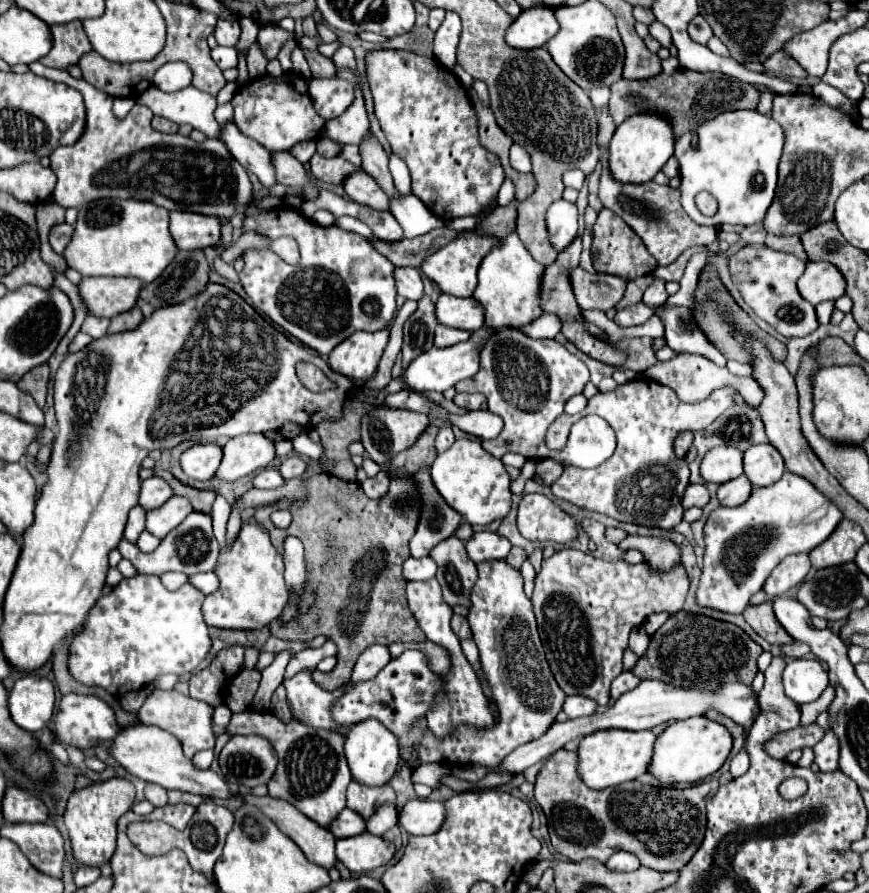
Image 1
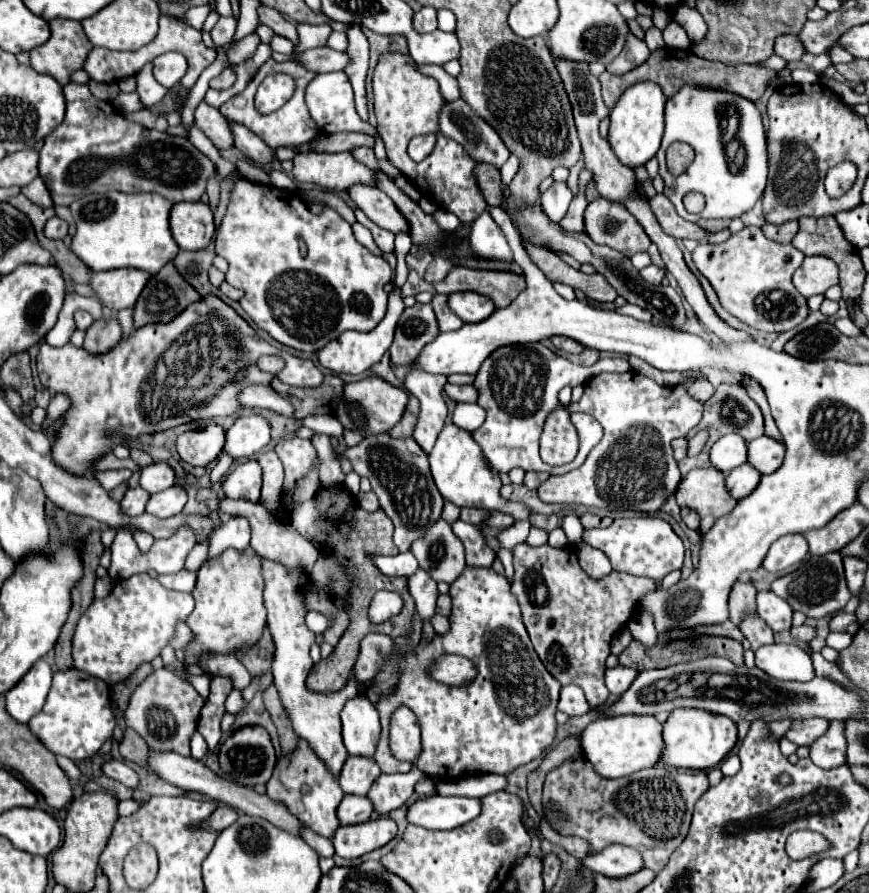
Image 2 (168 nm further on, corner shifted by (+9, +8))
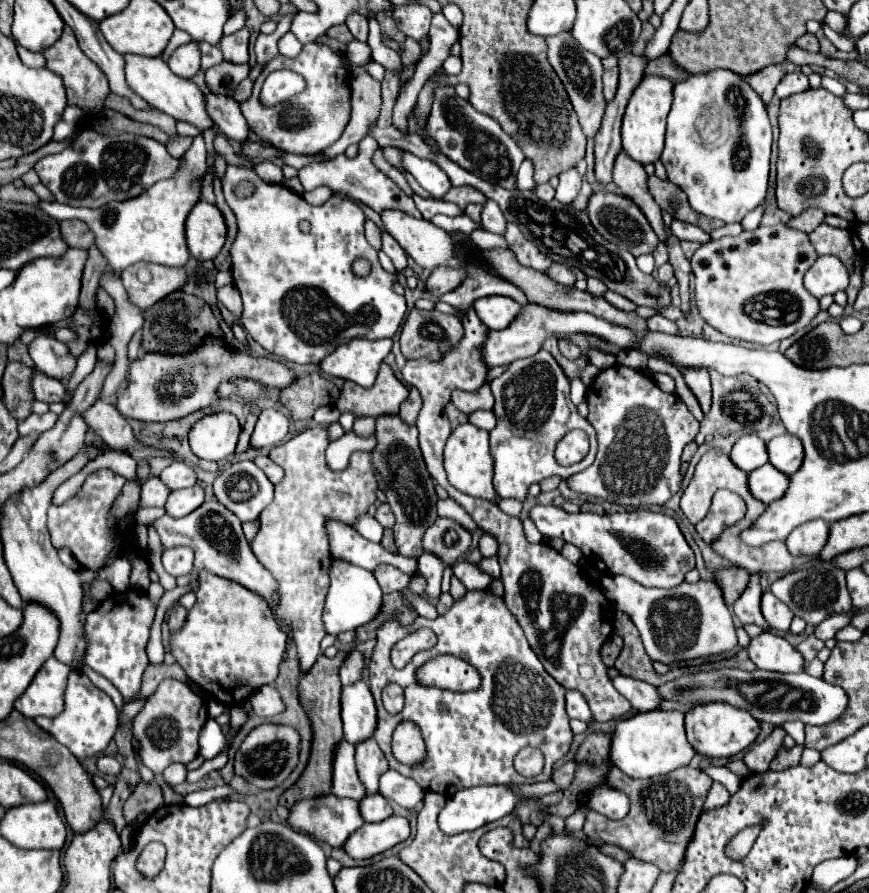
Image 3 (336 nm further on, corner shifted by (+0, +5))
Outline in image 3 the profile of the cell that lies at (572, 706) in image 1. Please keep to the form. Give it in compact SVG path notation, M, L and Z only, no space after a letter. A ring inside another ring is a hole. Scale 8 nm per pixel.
M568 690L566 692L566 712L568 712L570 718L578 718L582 722L590 722L592 720L592 712L590 712L586 700L576 690Z

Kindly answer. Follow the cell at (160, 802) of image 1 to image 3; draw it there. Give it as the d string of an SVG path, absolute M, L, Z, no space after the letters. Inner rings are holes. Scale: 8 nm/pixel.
M98 756L96 766L98 766L98 770L100 770L104 776L108 776L108 778L112 778L112 776L118 776L118 774L120 774L118 760L116 760L116 758L112 758L112 756Z

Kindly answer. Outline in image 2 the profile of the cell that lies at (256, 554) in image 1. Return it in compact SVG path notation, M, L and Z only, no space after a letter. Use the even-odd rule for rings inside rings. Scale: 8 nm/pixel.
M249 547L243 551L225 549L221 555L203 563L197 573L197 585L193 589L195 609L187 617L187 625L195 633L197 641L185 651L185 663L195 663L195 657L203 651L233 655L239 649L247 649L257 643L265 625L263 605L263 575L261 557Z

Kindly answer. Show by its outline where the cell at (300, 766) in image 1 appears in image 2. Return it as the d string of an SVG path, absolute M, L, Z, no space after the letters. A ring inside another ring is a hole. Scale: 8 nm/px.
M299 737L297 747L291 751L291 757L283 757L283 753L277 759L277 765L273 769L273 777L267 781L267 795L271 799L283 801L293 815L297 815L309 829L323 837L333 837L335 829L339 827L337 821L337 805L343 799L343 791L337 783L337 777L311 753L311 745Z

